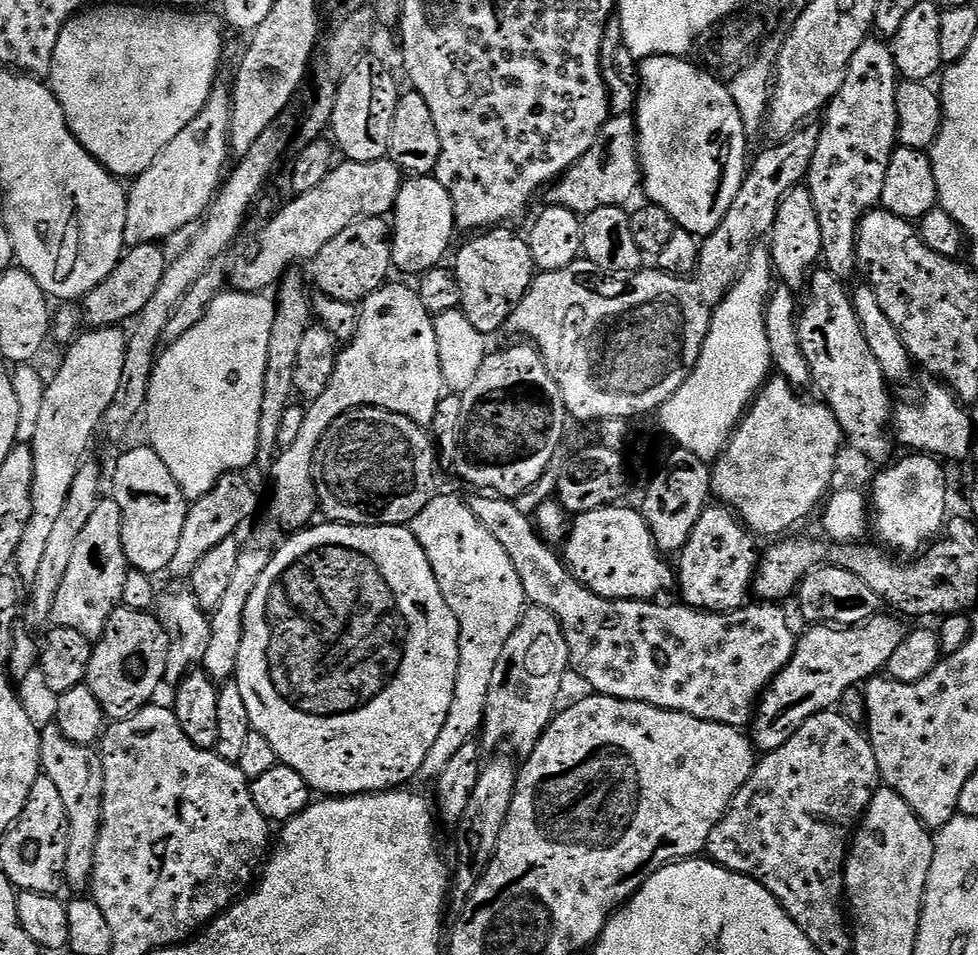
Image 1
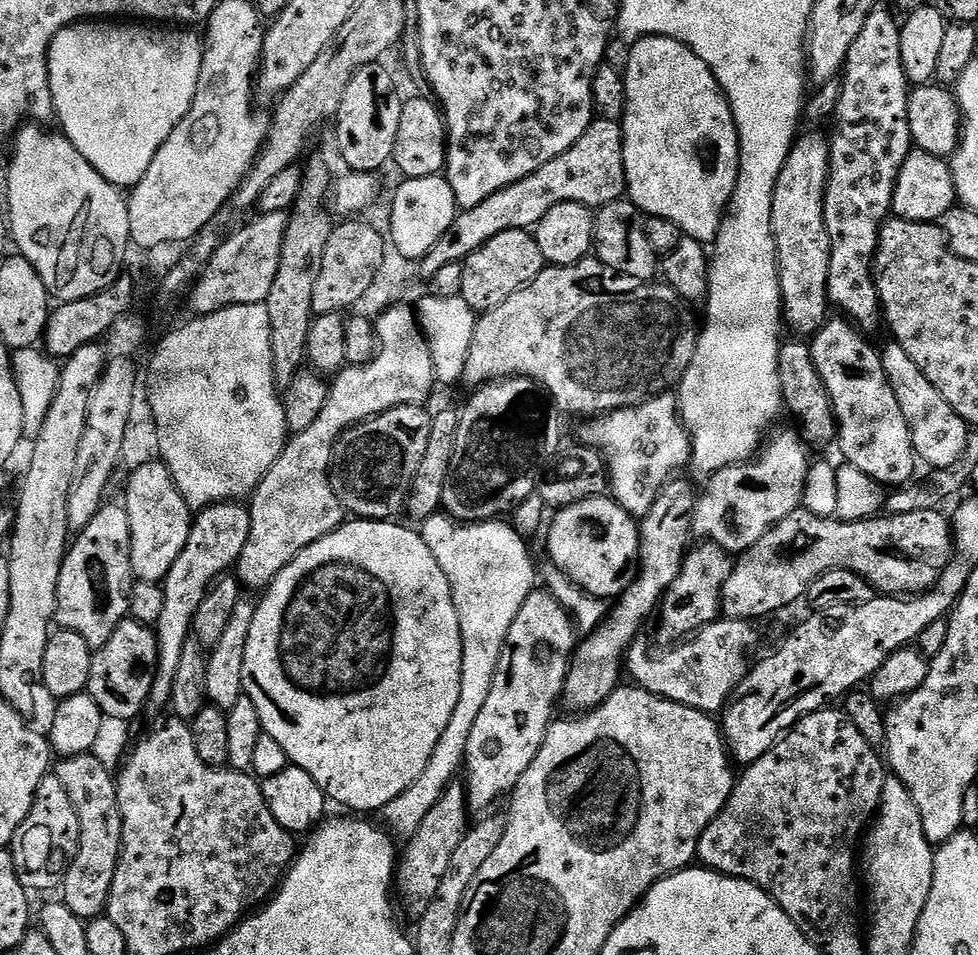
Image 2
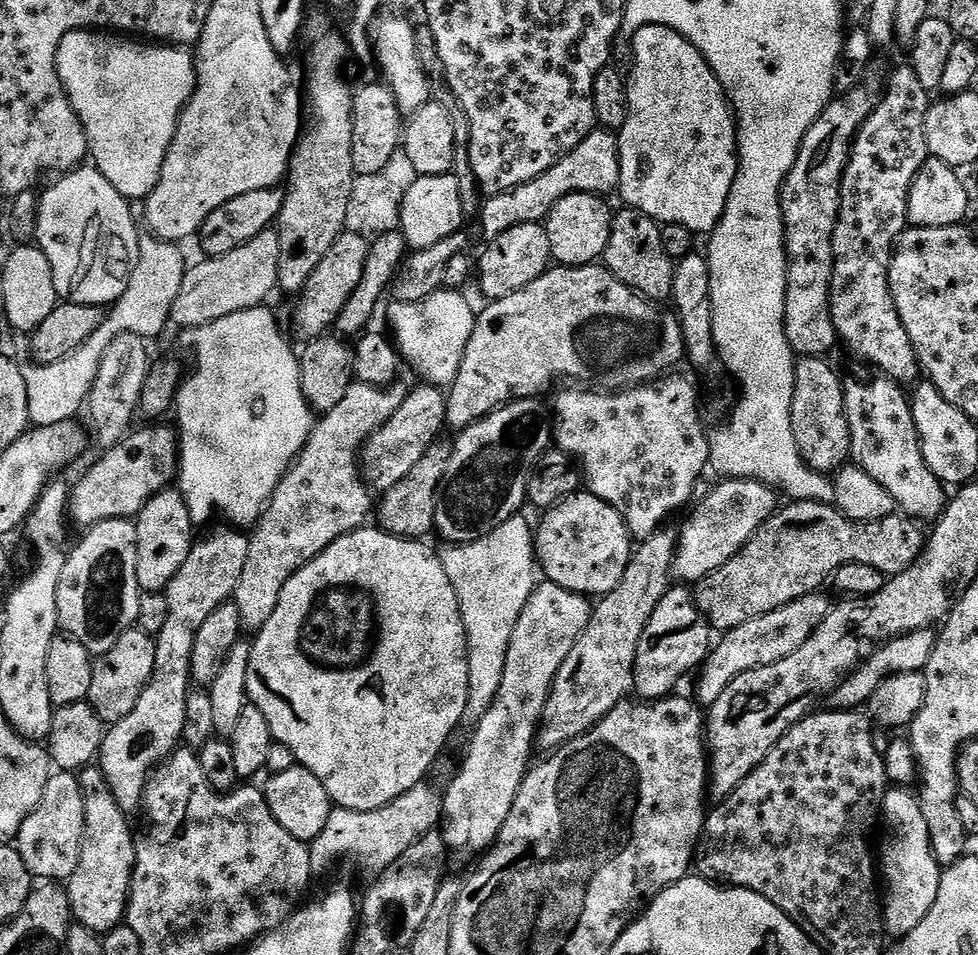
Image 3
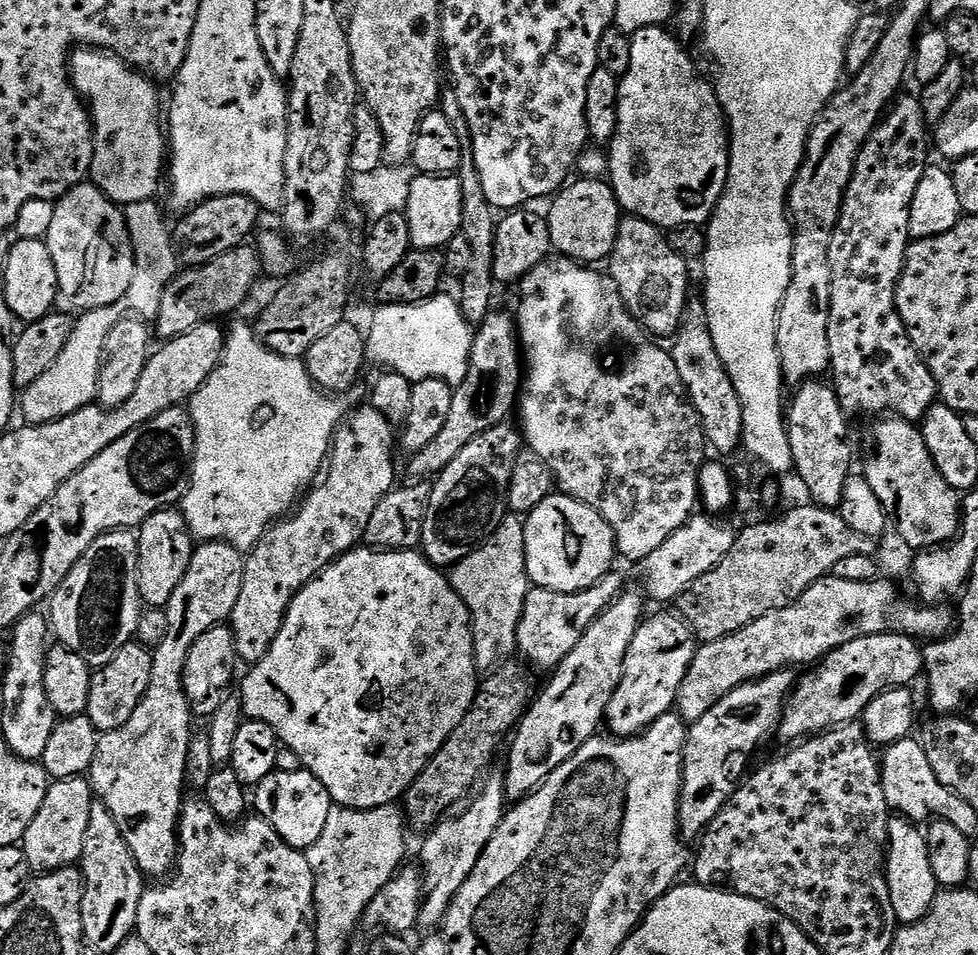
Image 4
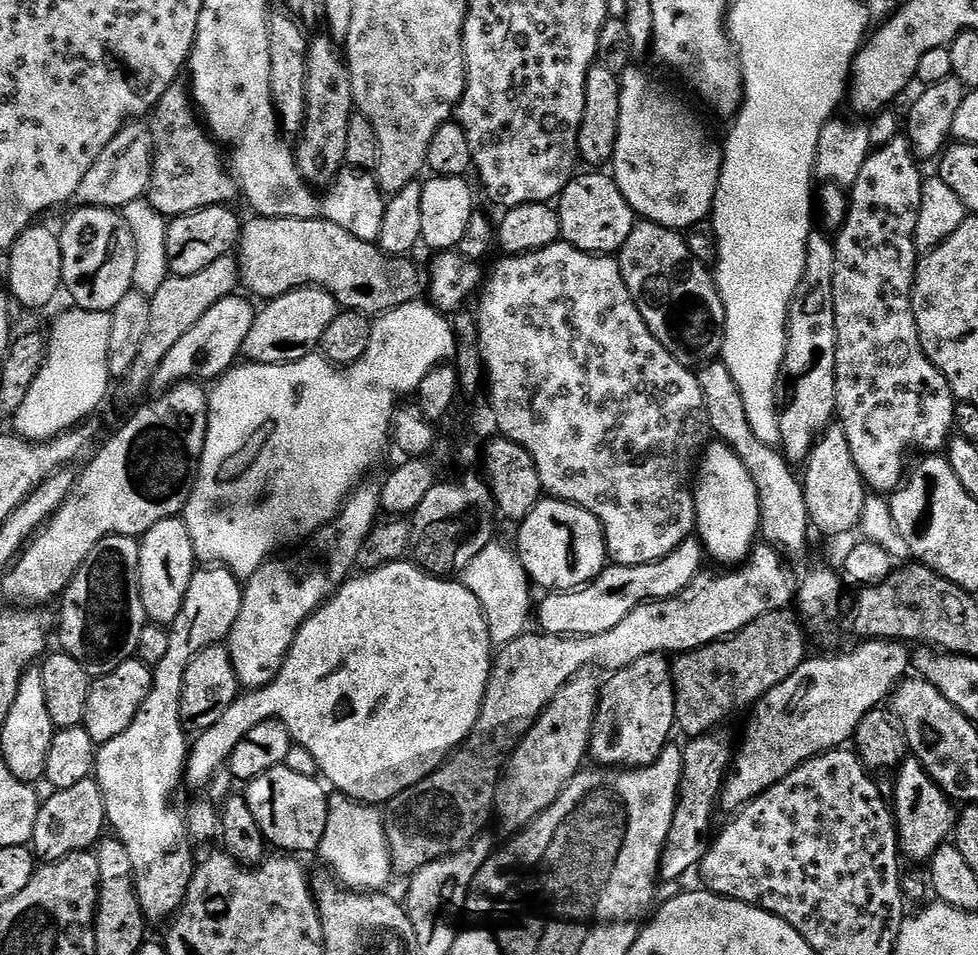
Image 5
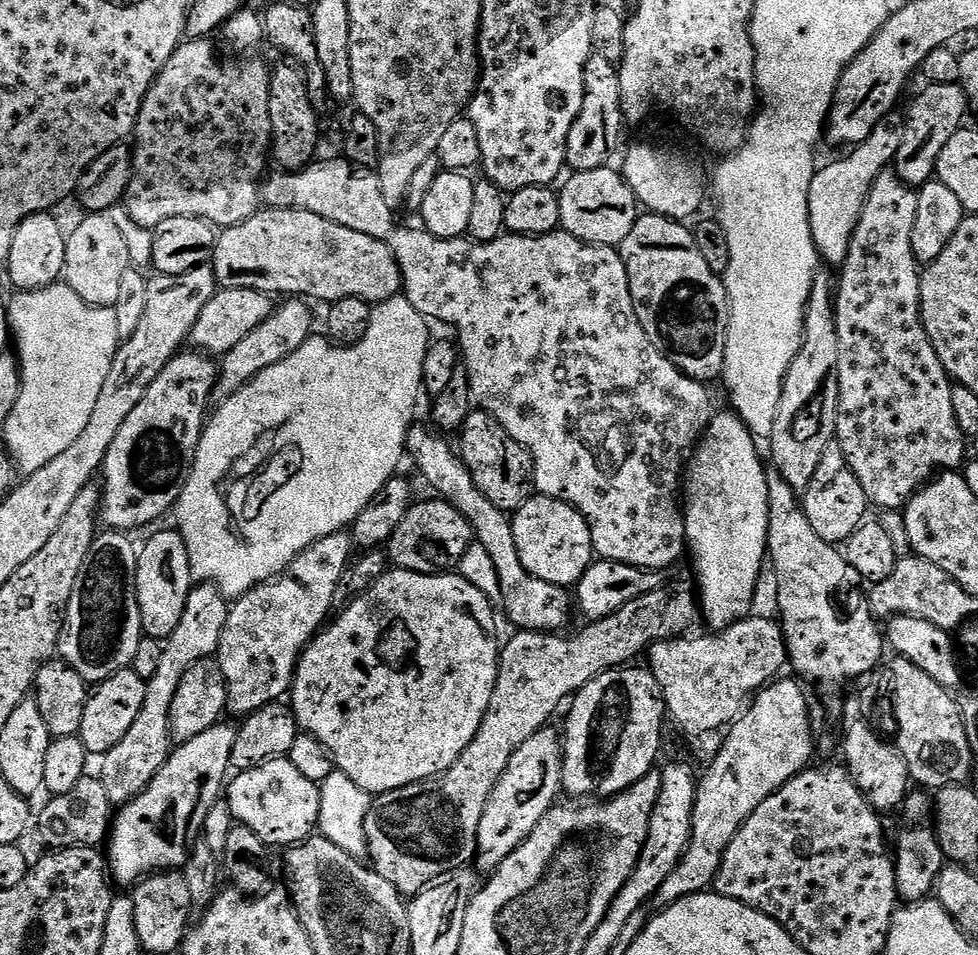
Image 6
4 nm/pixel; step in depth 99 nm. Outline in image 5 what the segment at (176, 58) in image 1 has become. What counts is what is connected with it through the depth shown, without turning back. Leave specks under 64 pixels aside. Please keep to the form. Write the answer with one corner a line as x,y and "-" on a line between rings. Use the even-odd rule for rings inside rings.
129,122
98,154
90,174
82,178
75,199
85,208
110,208
122,210
128,203
141,199
152,181
152,134
140,122

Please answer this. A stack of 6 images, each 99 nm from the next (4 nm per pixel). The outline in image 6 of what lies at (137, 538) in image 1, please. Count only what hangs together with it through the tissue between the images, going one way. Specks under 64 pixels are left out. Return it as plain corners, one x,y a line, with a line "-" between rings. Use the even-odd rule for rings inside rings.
179,531
154,533
145,542
144,548
142,544
136,557
136,597
138,598
138,610
144,627
143,635
163,642
168,639
170,634
174,634
178,622
182,619
182,610
186,610
186,602
193,587
190,554
186,550
186,542
180,537

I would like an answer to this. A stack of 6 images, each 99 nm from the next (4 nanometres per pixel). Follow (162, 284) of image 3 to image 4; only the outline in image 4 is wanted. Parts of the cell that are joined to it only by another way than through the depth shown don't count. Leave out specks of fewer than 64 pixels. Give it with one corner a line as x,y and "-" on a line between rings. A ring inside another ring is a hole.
151,199
125,205
125,220
132,245
135,246
137,271
134,281
122,299
110,307
85,311
84,316
92,320
92,326
84,320
75,321
70,342
66,344
66,350
58,354
58,362
54,362
54,366
50,366
50,370
46,370
46,374
42,374
42,378
38,378
38,382
31,384
23,393
22,412
24,408
25,421
28,424
48,424
93,403
97,399
102,351
114,326
130,315
136,315
148,322
156,318
165,290
180,270
180,258
171,227
169,230
164,212
157,202

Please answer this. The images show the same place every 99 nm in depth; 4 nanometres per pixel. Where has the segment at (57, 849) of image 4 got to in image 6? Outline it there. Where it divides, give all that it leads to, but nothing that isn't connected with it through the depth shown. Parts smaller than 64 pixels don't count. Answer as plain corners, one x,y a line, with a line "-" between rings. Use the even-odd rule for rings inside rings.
85,774
74,785
74,790
53,796
47,802
49,804
40,812
40,840
45,849
96,848
105,843
114,819
114,805
99,775

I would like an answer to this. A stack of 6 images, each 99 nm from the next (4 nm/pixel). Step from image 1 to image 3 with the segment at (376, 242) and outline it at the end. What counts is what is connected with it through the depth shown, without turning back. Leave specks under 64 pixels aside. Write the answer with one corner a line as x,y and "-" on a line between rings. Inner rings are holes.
345,230
334,242
334,246
330,246
326,258
318,262
318,270
310,274
306,286
298,293
297,300
300,301
292,316
292,328
300,342
316,340
335,325
338,314
342,314
342,306
350,302
350,294
354,294
358,282
362,282
368,246
369,241
361,233

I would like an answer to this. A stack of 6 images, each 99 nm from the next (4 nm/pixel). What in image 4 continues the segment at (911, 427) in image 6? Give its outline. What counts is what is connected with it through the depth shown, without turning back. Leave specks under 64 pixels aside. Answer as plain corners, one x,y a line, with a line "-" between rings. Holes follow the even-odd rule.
907,94
901,95
899,99
891,105
890,111
881,119
876,128
870,134
870,138
860,148
860,153
856,159
856,165
852,171
852,177
848,183
848,189
844,191
844,201
840,207
840,221
836,224
836,232
830,242
830,268
832,270
832,297
830,298
830,376
834,381
834,387
837,392
837,398
841,406
848,414
853,412
865,412
866,415
872,416
875,412
884,412
880,414
891,414
898,416
902,420
913,422
923,421
928,412
931,411
934,404
937,403
938,393
936,383
926,366
923,356
915,346
914,341
910,338
908,328
902,322
900,311
896,305
896,287
900,281
900,276
904,273
904,255
908,252
910,237
910,206
914,202
914,190
918,190
918,182
922,182
925,170
930,166
928,160
928,148
930,152
930,125
924,117
924,106
919,99
916,100

